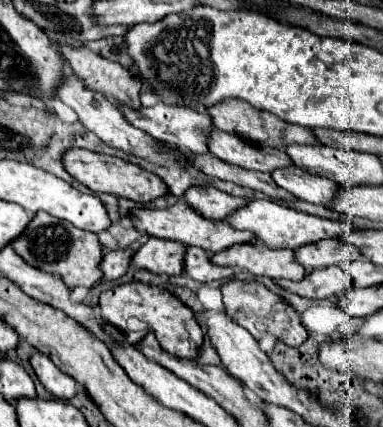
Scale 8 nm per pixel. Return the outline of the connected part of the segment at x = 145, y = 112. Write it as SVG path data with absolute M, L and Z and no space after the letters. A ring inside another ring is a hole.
M163 101L155 103L153 107L141 107L141 109L119 105L119 111L133 127L145 131L157 141L167 141L169 145L175 145L177 149L191 151L191 153L207 153L207 135L213 131L211 119L207 115L199 115L193 109L183 107L183 105L167 105Z

